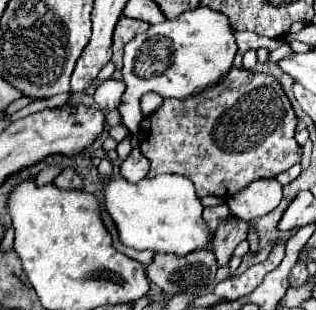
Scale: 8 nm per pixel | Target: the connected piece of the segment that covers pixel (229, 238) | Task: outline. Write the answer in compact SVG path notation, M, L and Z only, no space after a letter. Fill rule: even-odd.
M230 217L226 223L222 223L218 227L216 241L214 241L214 247L212 247L216 261L218 261L218 267L224 267L232 259L236 245L246 239L246 231L248 231L248 225L234 219L234 217Z

